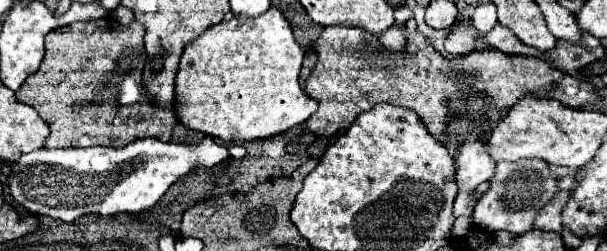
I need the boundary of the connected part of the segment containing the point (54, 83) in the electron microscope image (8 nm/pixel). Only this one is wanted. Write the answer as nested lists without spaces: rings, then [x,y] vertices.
[[[111,16],[91,22],[73,22],[51,30],[45,36],[45,58],[39,70],[33,72],[17,90],[17,98],[33,106],[51,128],[45,148],[123,148],[141,138],[171,140],[171,132],[179,122],[173,108],[119,104],[123,78],[131,74],[141,82],[147,58],[143,36],[145,26],[141,22],[133,20],[129,26],[121,26]]]

